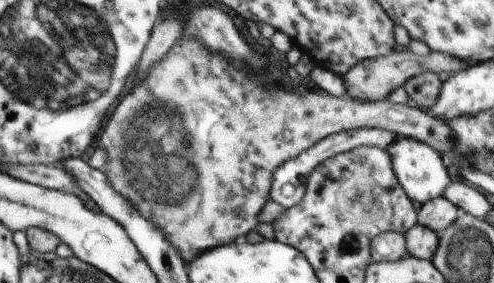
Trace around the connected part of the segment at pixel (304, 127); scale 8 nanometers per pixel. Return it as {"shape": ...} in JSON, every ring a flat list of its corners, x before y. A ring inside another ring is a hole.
{"shape":[[191,36,191,40,182,37,163,56,163,60,157,60,151,66,151,70,147,72,145,80,139,86,135,86,135,92,124,95,123,100,119,100,114,113,104,126,103,133,99,134,98,146,107,153,105,176,107,176,107,182,111,184,111,188,117,190,119,196,127,198,141,212,141,216,145,220,149,220,157,228,161,228,165,238,172,242,173,246,179,250,181,260,184,260,186,263,195,260,201,252,207,252,211,248,217,248,217,246,231,244,239,236,246,236,251,230,257,228,259,213,263,210,263,206,271,200,270,188,271,182,273,182,273,172,288,160,295,160,299,154,309,150,309,148,315,146,326,136,345,130,357,130,357,128,380,128,393,132,397,137,415,138,415,140,431,146,431,148,440,152,441,155,443,152,453,152,455,150,455,142,453,142,453,134,451,134,448,122,436,119,427,110,410,107,407,104,394,103,389,99,375,102,355,100,355,98,351,98,347,94,341,96,341,98,337,98,332,94,317,94,317,92,311,91,300,95,289,86,289,82,285,85,278,85,275,90,267,90,265,88,265,80,267,80,265,72,261,72,261,75,255,74,251,70,251,66,247,66,243,62,231,62,231,60,223,60,217,54,211,54,199,40,193,40,193,36]]}

